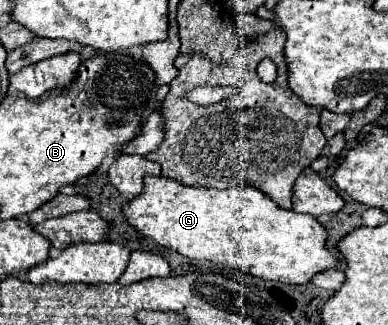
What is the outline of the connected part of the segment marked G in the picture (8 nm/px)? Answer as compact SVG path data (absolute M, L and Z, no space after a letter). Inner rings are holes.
M145 177L145 187L139 197L123 207L127 221L143 235L151 237L163 247L175 249L189 259L207 259L213 263L229 265L243 273L281 281L281 283L309 283L317 273L339 267L341 257L327 247L327 229L313 215L301 215L291 209L281 209L277 203L251 185L231 189L197 189L181 185L169 177Z

